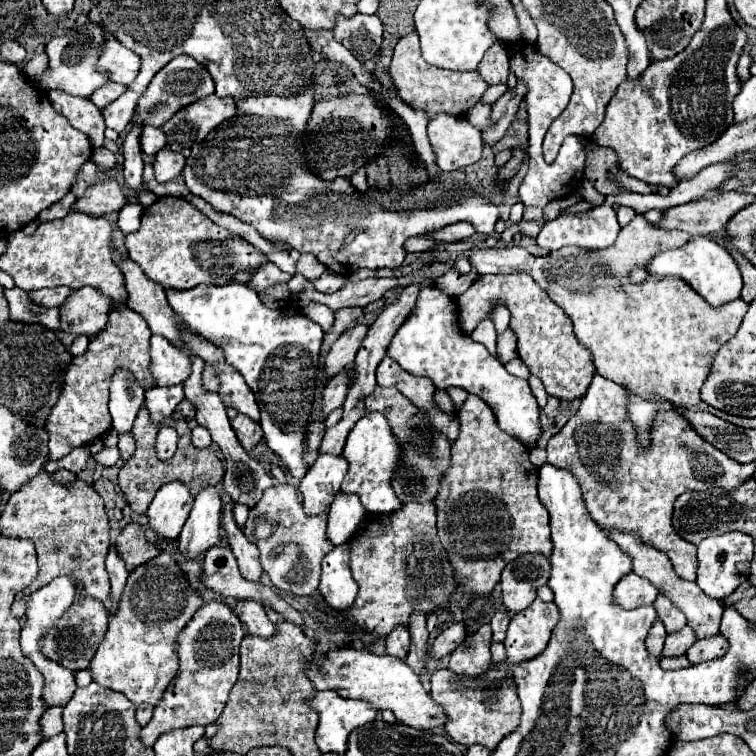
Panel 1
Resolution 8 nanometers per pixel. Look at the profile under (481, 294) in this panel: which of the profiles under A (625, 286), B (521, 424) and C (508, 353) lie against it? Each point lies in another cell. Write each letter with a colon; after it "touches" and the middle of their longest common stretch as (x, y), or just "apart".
A: touches (555, 303)
B: touches (457, 319)
C: touches (516, 340)

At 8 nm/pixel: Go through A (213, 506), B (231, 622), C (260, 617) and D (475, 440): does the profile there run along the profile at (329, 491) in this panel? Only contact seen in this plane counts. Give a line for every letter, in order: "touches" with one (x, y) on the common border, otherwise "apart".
A: apart
B: apart
C: apart
D: apart

